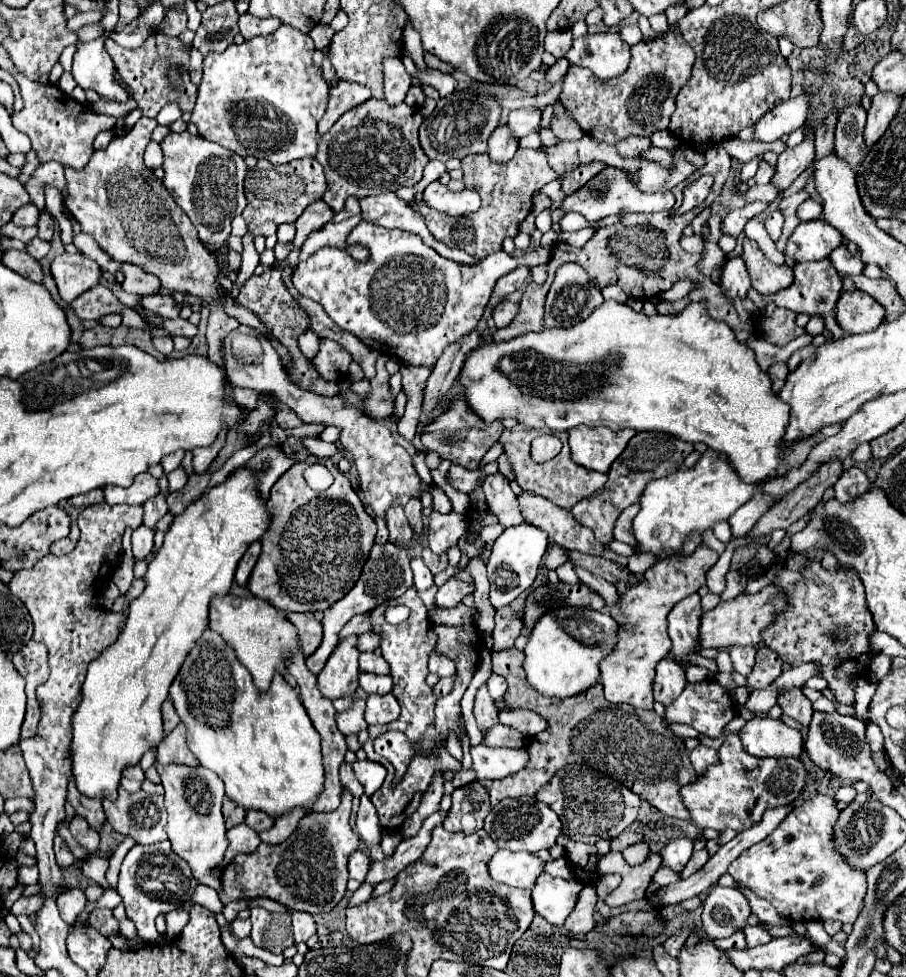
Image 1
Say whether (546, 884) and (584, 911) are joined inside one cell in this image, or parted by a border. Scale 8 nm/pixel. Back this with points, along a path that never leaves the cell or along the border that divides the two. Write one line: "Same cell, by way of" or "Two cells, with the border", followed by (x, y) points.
Two cells, with the border (563, 928), (566, 919), (573, 913), (573, 910), (577, 905), (579, 894), (581, 890), (583, 890), (584, 885)

